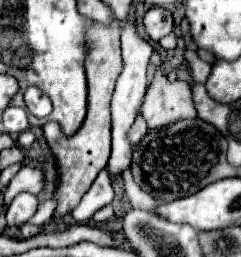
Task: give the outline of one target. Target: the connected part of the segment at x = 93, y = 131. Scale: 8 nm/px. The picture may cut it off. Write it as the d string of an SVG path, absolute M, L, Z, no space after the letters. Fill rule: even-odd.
M113 22L113 26L93 24L87 32L89 40L89 54L85 60L87 70L87 116L81 124L81 128L73 136L65 136L61 126L57 122L47 122L43 126L47 144L51 146L57 162L59 162L59 186L55 192L57 198L57 212L55 218L61 218L69 214L83 194L91 188L97 174L107 166L109 154L111 154L111 96L115 90L115 82L123 70L123 58L121 58L121 46L119 46L119 24Z

